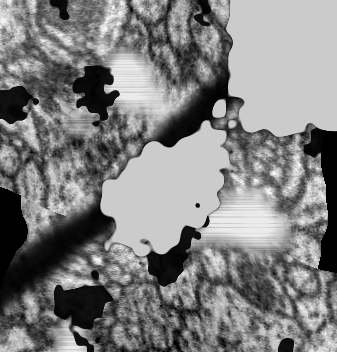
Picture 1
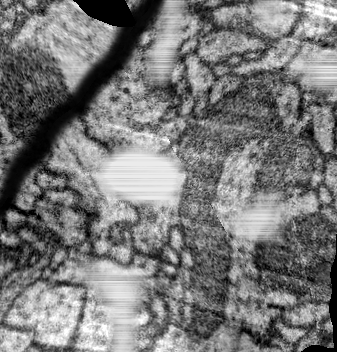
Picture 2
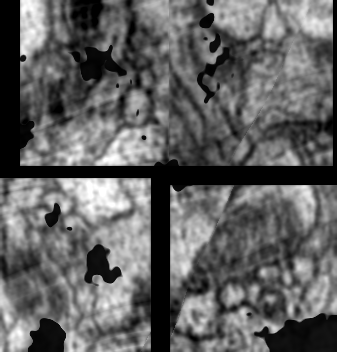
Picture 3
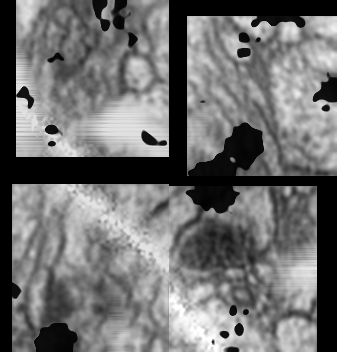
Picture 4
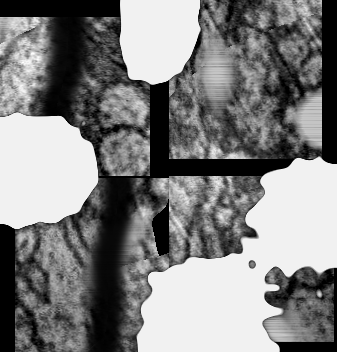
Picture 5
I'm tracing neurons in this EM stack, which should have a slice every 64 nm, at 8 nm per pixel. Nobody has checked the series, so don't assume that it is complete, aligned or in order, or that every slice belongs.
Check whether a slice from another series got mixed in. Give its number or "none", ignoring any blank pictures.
2

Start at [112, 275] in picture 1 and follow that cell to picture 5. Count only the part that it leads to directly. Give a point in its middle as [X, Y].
[315, 69]

